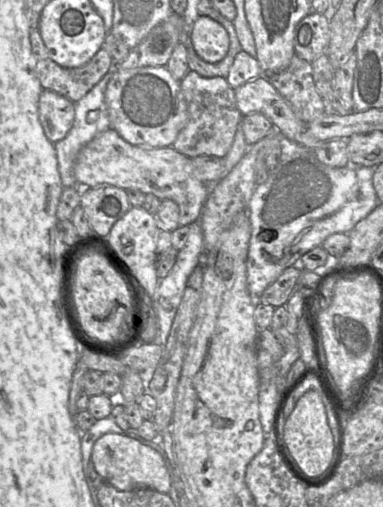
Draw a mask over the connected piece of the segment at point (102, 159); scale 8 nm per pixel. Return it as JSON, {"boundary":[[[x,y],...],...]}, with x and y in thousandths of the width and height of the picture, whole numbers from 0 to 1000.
{"boundary":[[[292,252],[258,262],[214,292],[193,327],[193,345],[201,365],[248,371],[279,363],[399,383],[418,394],[449,394],[467,408],[467,446],[520,434],[554,367],[512,351],[501,314],[452,290],[352,288],[329,280]]]}

